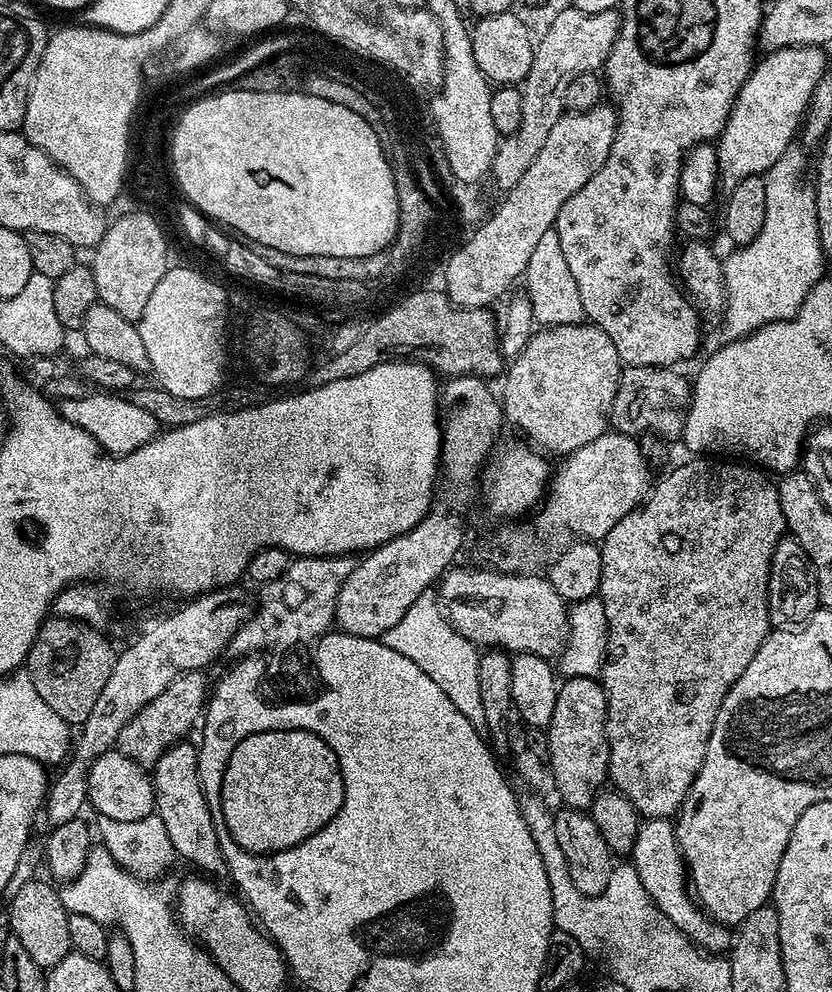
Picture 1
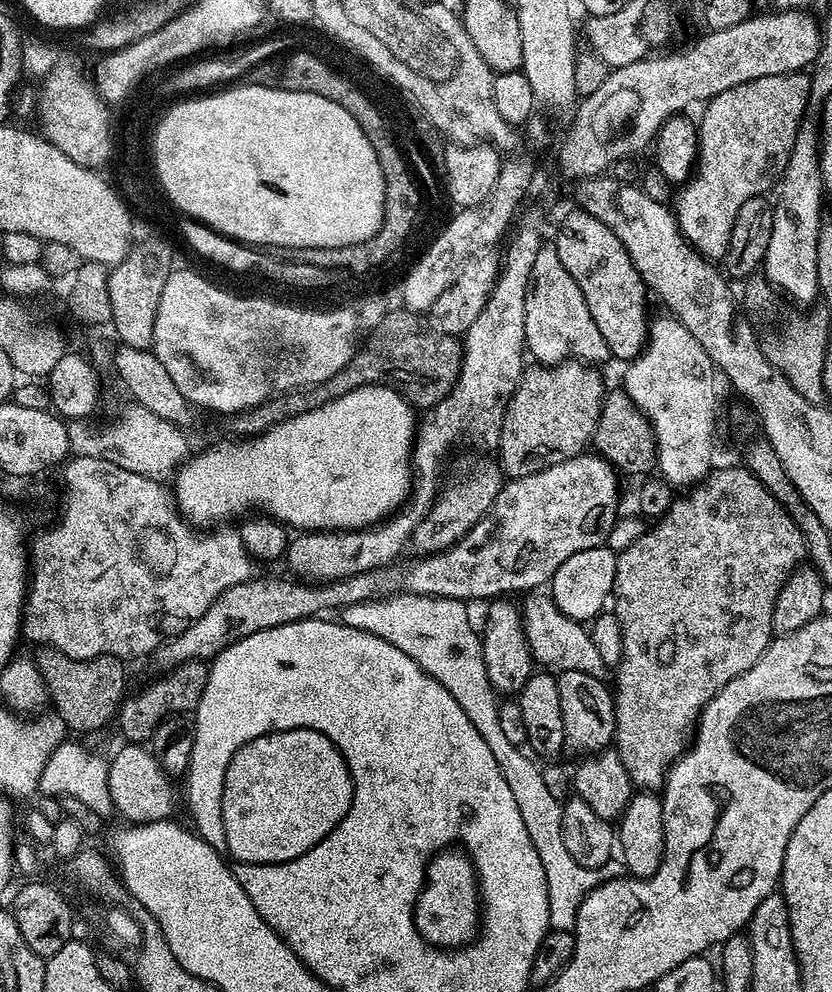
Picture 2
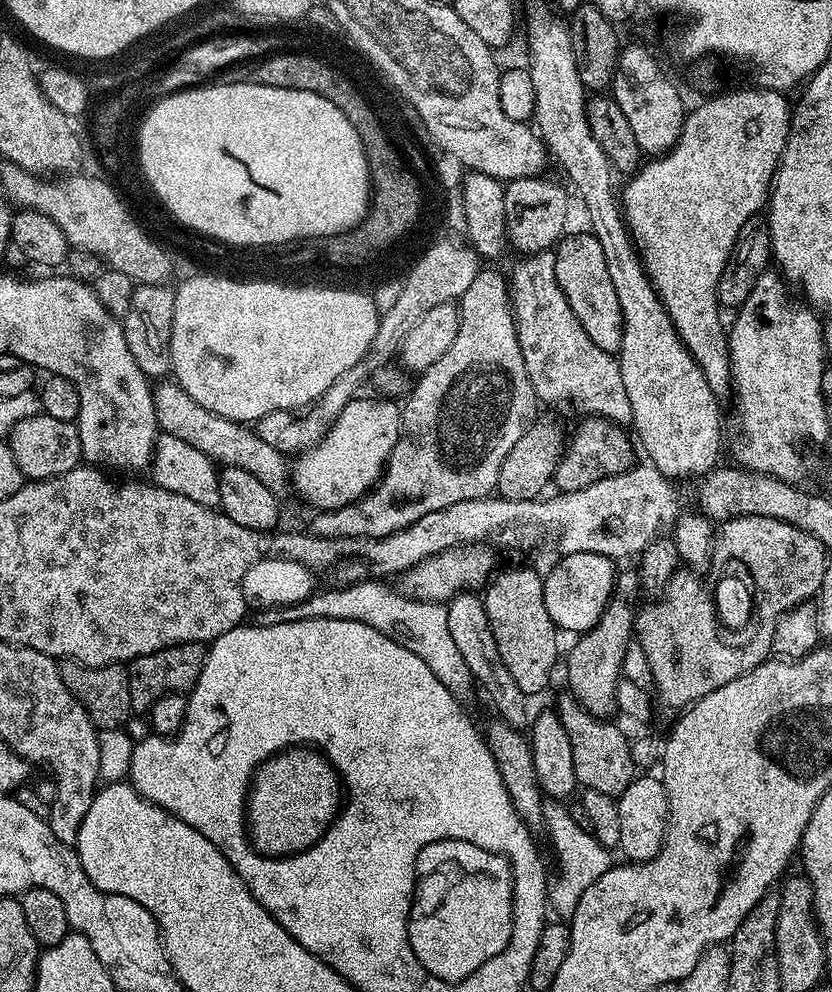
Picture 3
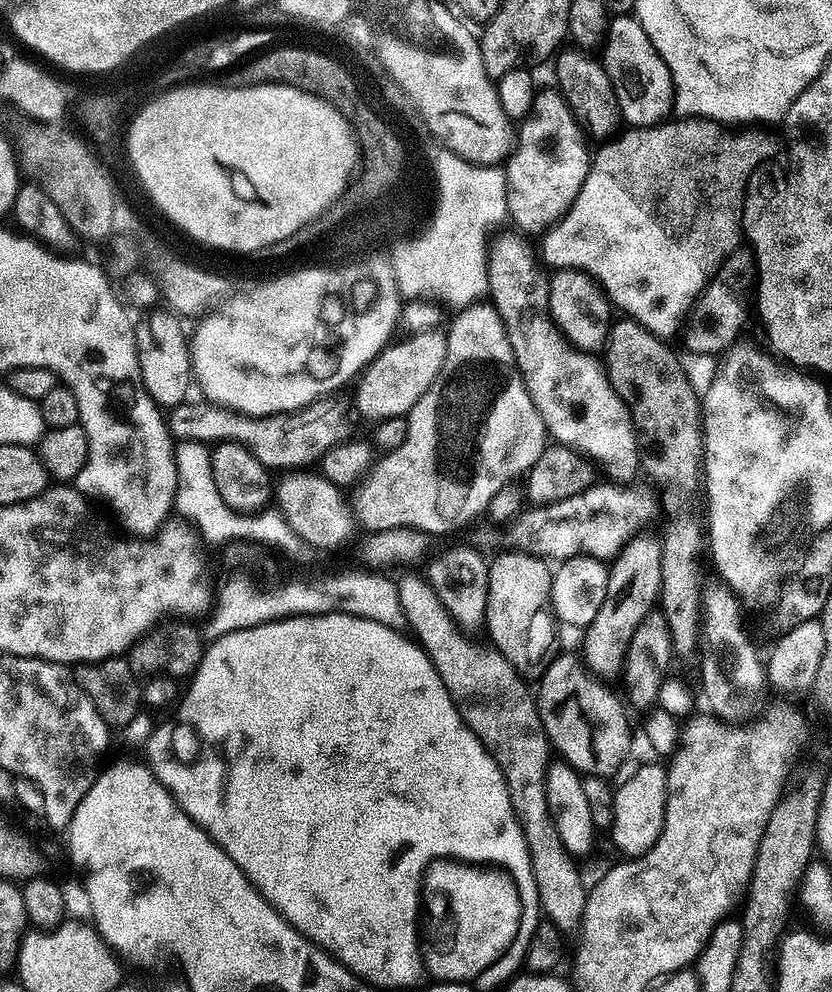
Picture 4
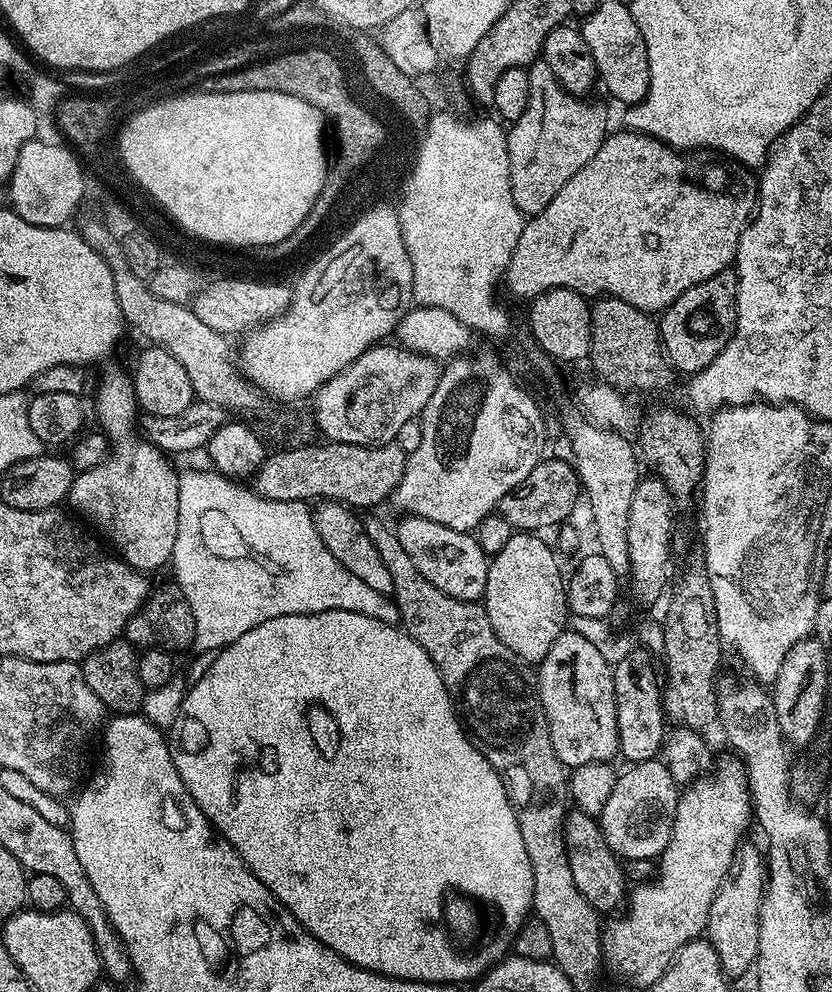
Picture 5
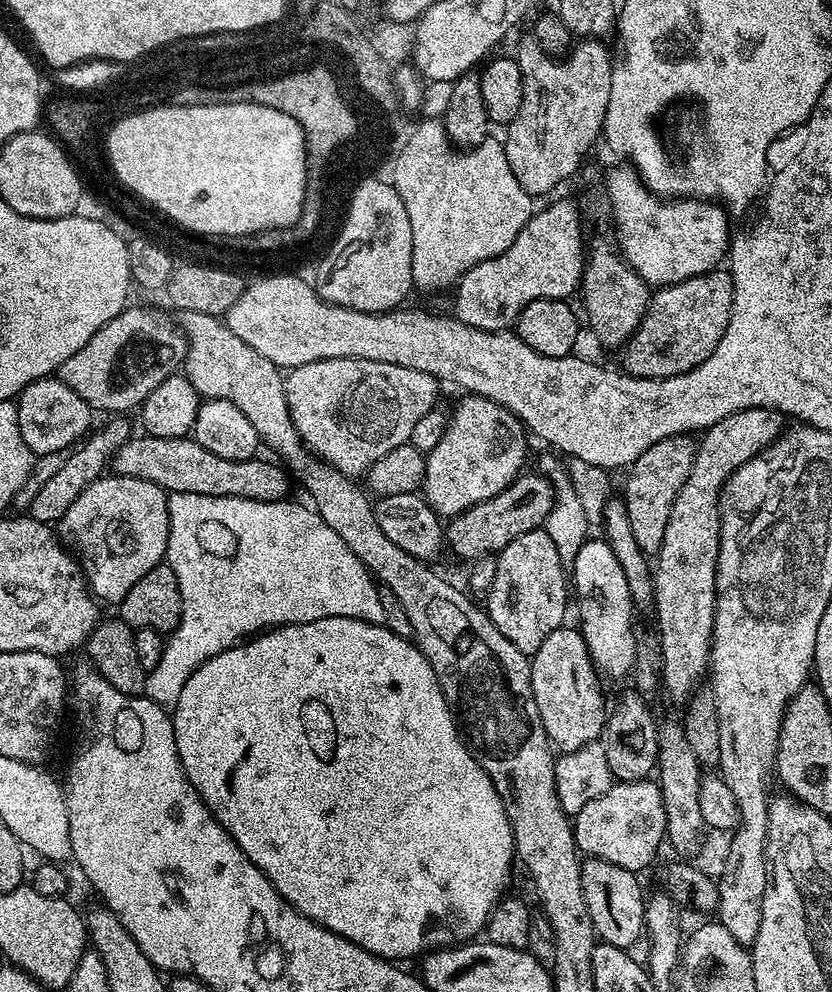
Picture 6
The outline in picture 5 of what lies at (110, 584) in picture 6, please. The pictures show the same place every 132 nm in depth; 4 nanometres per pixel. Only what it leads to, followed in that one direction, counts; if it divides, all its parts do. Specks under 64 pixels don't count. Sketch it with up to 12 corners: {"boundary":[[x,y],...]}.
{"boundary":[[116,372],[96,396],[110,451],[68,491],[137,572],[178,538],[177,469],[138,431]]}

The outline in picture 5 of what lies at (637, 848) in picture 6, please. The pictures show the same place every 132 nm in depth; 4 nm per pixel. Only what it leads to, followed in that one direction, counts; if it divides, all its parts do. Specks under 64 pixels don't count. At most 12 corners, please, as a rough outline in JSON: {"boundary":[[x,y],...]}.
{"boundary":[[663,759],[633,763],[600,829],[625,861],[655,861],[681,789]]}

